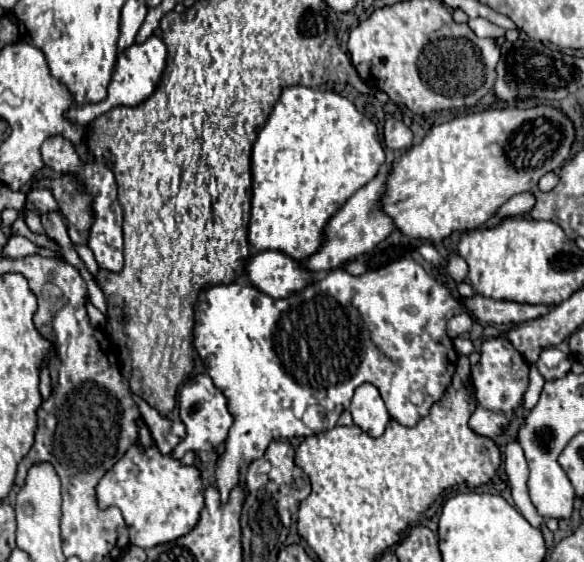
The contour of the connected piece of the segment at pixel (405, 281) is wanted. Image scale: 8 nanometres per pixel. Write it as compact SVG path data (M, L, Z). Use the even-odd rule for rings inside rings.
M411 257L397 259L359 277L349 275L345 269L333 269L325 279L315 281L307 289L285 299L273 299L255 287L239 283L213 285L205 289L195 303L193 345L207 365L207 373L215 387L229 399L229 411L235 417L225 441L225 453L217 461L215 483L219 487L221 501L227 503L231 489L239 483L241 461L251 463L253 459L259 459L275 439L315 435L317 431L303 421L307 407L321 407L323 429L333 429L339 415L349 407L353 391L363 383L373 383L379 389L387 411L395 421L405 427L417 425L451 383L457 353L447 335L447 321L461 311L461 303L449 293L449 289ZM415 389L425 397L421 405L413 405L409 399Z

